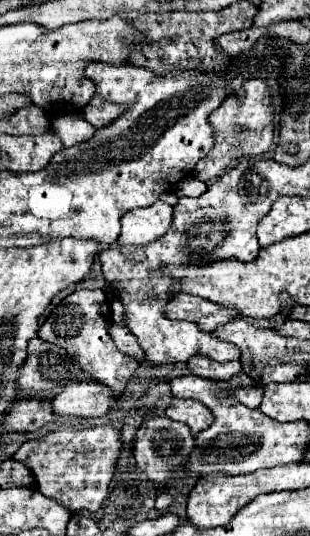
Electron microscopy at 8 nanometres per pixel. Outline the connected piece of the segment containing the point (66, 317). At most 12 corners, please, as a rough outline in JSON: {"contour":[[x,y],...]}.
{"contour":[[78,289],[38,337],[120,397],[140,367],[108,333],[104,291]]}

